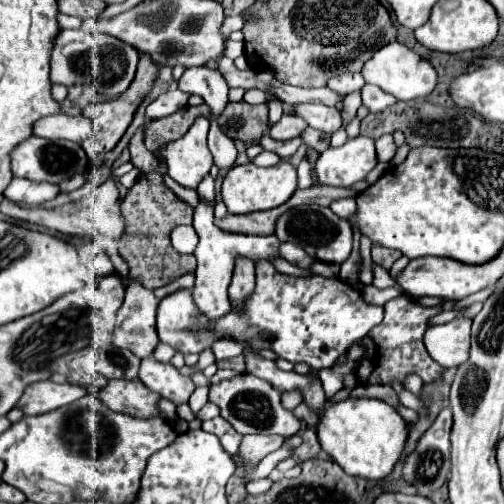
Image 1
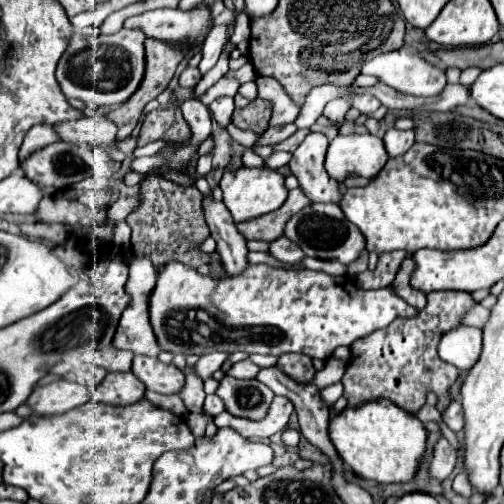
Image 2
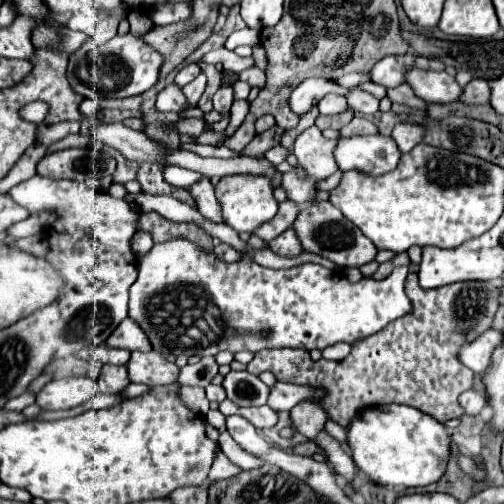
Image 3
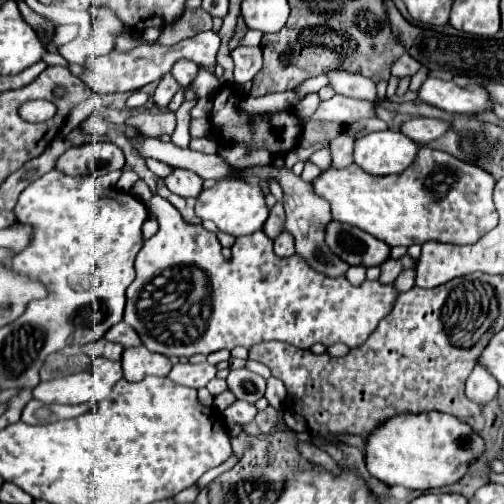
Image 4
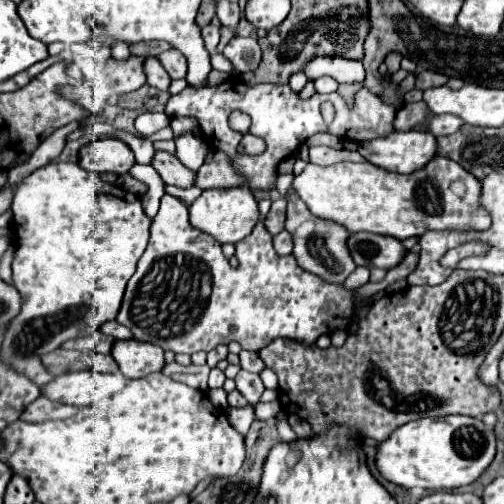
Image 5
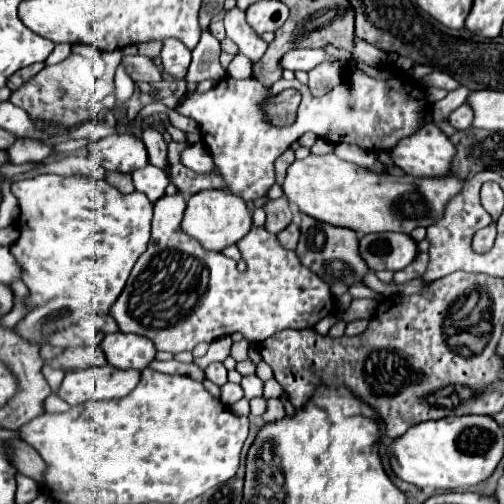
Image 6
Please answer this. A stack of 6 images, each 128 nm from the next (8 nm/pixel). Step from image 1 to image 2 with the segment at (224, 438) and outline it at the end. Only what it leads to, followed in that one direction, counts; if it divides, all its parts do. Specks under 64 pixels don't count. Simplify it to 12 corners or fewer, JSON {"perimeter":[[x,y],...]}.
{"perimeter":[[274,398],[268,416],[250,422],[222,412],[216,428],[232,428],[246,440],[268,438],[286,428],[290,400]]}

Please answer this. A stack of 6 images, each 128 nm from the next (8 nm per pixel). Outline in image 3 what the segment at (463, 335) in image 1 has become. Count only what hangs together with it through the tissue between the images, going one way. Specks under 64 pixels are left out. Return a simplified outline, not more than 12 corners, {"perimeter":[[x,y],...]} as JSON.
{"perimeter":[[488,330],[464,344],[458,360],[474,374],[488,368],[502,332]]}

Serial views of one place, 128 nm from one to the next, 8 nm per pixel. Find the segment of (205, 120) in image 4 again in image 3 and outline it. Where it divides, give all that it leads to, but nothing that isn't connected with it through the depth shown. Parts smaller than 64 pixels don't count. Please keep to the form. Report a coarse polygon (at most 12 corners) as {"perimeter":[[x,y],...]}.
{"perimeter":[[180,118],[174,122],[178,134],[198,137],[206,129],[203,118]]}

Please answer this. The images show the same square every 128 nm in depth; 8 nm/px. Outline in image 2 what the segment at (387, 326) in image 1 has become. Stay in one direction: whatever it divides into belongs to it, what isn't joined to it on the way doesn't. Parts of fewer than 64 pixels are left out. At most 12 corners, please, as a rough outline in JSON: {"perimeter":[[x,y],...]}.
{"perimeter":[[430,292],[350,346],[342,378],[348,406],[386,398],[438,410],[460,370],[438,358],[444,332],[476,302]]}

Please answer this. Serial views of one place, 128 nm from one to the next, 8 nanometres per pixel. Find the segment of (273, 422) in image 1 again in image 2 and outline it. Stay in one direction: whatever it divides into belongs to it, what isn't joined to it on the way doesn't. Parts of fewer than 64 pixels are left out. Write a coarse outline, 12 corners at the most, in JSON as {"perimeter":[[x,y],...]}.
{"perimeter":[[224,376],[216,394],[226,412],[262,420],[272,390],[260,380]]}

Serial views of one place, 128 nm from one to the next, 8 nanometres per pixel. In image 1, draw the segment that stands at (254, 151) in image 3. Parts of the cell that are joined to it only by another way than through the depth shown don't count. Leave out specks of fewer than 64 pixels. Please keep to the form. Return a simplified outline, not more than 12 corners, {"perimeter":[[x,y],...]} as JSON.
{"perimeter":[[284,112],[270,130],[274,140],[298,138],[308,124],[294,112]]}

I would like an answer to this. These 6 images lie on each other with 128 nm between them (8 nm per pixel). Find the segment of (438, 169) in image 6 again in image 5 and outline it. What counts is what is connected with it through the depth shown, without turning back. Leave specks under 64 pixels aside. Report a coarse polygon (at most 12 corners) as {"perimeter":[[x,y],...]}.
{"perimeter":[[422,130],[362,142],[378,168],[410,174],[436,156]]}

